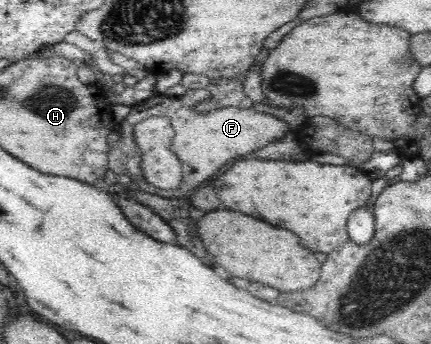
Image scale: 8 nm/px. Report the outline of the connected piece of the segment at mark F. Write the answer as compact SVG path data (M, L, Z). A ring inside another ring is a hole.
M189 89L181 97L167 96L157 93L149 100L139 105L132 106L129 115L119 124L122 131L119 141L110 147L108 157L108 169L114 171L118 176L130 175L141 179L139 185L141 190L164 197L165 199L187 198L192 192L203 185L209 177L213 177L221 165L225 165L231 159L247 158L255 150L265 147L269 141L283 137L289 131L288 124L271 114L254 111L252 108L238 108L235 106L220 107L208 112L197 112L195 105L212 97L208 89ZM151 116L165 116L170 119L174 129L171 149L178 155L183 168L183 177L179 189L159 189L149 185L140 167L141 150L134 140L134 127L145 118Z

